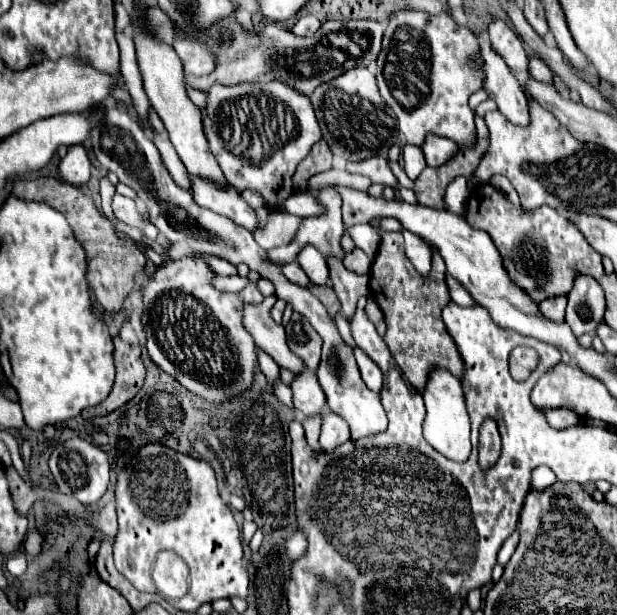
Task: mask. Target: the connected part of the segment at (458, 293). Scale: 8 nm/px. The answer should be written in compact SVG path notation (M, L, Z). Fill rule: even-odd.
M447 273L447 287L449 287L449 293L451 293L451 299L457 303L457 305L473 305L473 297L465 291L465 287L453 279L449 273Z

